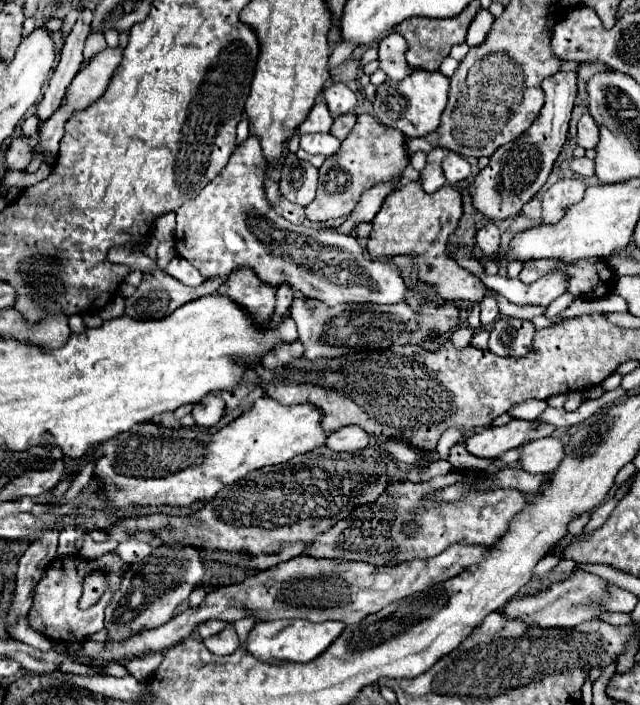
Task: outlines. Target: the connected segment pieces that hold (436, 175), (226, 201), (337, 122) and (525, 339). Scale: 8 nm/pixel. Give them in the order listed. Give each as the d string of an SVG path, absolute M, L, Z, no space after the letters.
M435 148L427 154L427 164L425 168L419 172L419 180L421 180L421 186L427 194L439 190L447 180L443 176L443 170L441 170L441 160L445 158L445 154L449 154L449 150L443 150L443 148Z
M249 136L241 146L235 148L225 170L213 178L213 182L201 190L201 194L193 200L187 200L177 210L177 228L175 228L175 250L177 256L189 260L203 278L211 276L229 276L237 268L255 270L257 278L269 286L291 286L307 298L315 298L325 302L327 306L335 306L341 302L369 302L369 304L397 304L405 302L407 286L399 276L397 266L381 260L367 260L359 242L337 230L323 228L307 228L295 226L283 220L267 206L267 198L263 198L263 180L265 180L265 158L261 154L259 140Z
M347 112L347 114L341 114L341 116L335 116L333 120L333 128L331 128L331 134L339 140L345 140L347 134L351 132L353 124L357 120L357 114L355 112Z
M501 316L491 328L489 350L497 356L521 358L523 354L527 354L527 350L531 350L533 334L535 334L533 322Z

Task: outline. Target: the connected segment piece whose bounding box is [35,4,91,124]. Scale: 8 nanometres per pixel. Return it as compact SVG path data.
M79 4L79 8L81 8L81 16L75 22L71 34L67 36L65 46L59 56L59 64L49 80L49 86L43 94L41 104L37 104L35 116L39 118L39 124L47 122L53 116L53 112L61 106L61 98L65 96L67 86L71 84L75 74L81 70L83 46L85 46L85 38L87 38L87 26L91 22L91 12L83 4Z

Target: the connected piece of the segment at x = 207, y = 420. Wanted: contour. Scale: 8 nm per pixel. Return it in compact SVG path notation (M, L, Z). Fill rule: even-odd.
M209 394L207 398L203 398L201 402L197 402L193 406L193 418L197 422L197 426L203 426L203 428L209 428L209 426L215 426L221 416L225 412L225 402L215 396L215 394Z

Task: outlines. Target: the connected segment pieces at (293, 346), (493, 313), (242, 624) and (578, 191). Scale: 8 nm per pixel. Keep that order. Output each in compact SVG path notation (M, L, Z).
M279 342L267 354L263 354L263 366L273 370L275 366L283 366L291 362L291 358L303 358L303 344L299 342Z
M485 298L485 300L483 300L479 306L481 306L481 324L483 324L483 326L493 324L493 322L495 322L495 318L499 316L495 298Z
M243 618L243 620L237 620L237 622L233 624L235 630L237 630L237 634L239 634L239 640L241 640L241 642L247 640L247 634L249 634L249 630L253 628L253 624L255 624L253 618Z
M563 178L543 194L543 222L557 224L565 210L583 198L585 184L581 178Z

